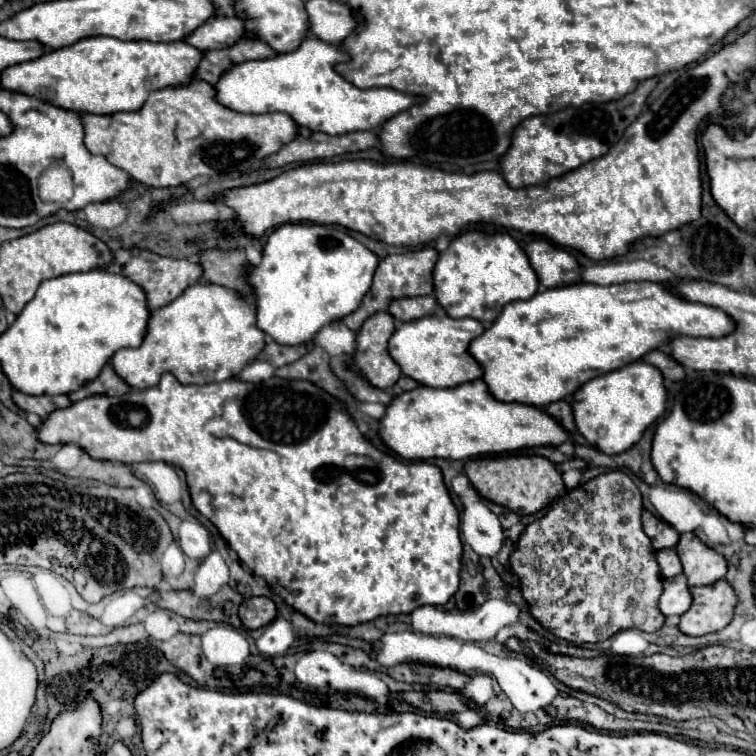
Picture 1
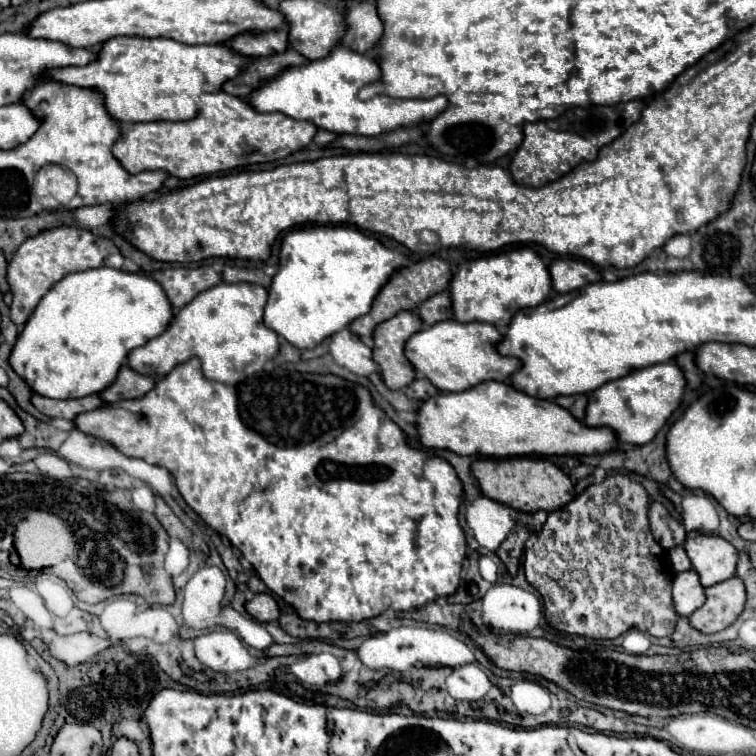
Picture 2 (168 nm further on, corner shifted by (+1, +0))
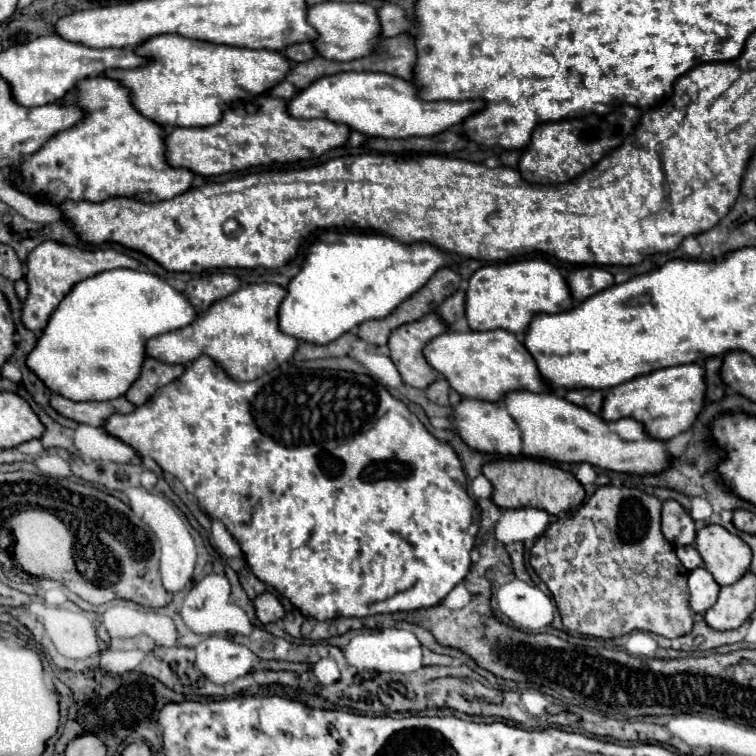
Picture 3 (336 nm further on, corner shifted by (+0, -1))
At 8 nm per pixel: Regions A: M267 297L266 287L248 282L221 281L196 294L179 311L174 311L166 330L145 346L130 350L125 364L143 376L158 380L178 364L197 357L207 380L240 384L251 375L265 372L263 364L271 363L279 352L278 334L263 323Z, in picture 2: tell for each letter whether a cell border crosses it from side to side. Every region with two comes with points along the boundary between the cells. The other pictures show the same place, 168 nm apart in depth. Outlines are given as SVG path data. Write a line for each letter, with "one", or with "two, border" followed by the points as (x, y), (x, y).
A: one

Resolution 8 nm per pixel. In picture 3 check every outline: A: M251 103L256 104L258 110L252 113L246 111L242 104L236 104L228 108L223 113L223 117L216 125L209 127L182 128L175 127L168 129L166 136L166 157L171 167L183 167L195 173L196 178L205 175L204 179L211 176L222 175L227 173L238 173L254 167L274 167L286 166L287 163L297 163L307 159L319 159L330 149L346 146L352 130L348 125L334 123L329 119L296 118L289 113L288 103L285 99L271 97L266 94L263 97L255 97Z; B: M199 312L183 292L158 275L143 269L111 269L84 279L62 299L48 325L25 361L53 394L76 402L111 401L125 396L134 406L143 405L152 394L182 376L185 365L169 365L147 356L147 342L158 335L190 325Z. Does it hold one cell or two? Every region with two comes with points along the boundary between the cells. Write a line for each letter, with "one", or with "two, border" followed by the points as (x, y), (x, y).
A: one
B: two, border (147, 356), (143, 361), (137, 379), (129, 387), (125, 395)

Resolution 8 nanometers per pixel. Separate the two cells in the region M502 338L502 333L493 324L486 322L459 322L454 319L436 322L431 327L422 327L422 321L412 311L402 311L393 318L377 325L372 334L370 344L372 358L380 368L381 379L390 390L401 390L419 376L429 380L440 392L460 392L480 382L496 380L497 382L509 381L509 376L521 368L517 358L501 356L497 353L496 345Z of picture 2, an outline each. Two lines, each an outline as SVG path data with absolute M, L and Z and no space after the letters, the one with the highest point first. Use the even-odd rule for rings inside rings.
M412 311L399 312L393 318L379 323L375 328L370 340L372 358L377 363L377 367L380 368L381 379L390 390L401 390L401 388L411 384L414 378L418 376L413 366L407 361L404 345L406 340L415 334L415 331L422 328L422 321Z
M449 319L415 331L406 340L404 353L415 373L429 380L437 390L460 392L488 380L507 382L509 376L521 368L517 358L497 353L496 345L501 338L502 333L493 324Z

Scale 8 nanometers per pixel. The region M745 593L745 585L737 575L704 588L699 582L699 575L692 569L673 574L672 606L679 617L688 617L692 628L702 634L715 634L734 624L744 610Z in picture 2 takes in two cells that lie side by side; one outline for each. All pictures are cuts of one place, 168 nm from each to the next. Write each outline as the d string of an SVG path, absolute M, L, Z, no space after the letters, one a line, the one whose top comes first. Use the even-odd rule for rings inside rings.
M692 569L673 574L672 606L679 617L689 617L703 603L706 597L699 575Z
M734 575L704 588L705 603L688 617L692 628L702 634L715 634L731 626L744 610L745 585Z

